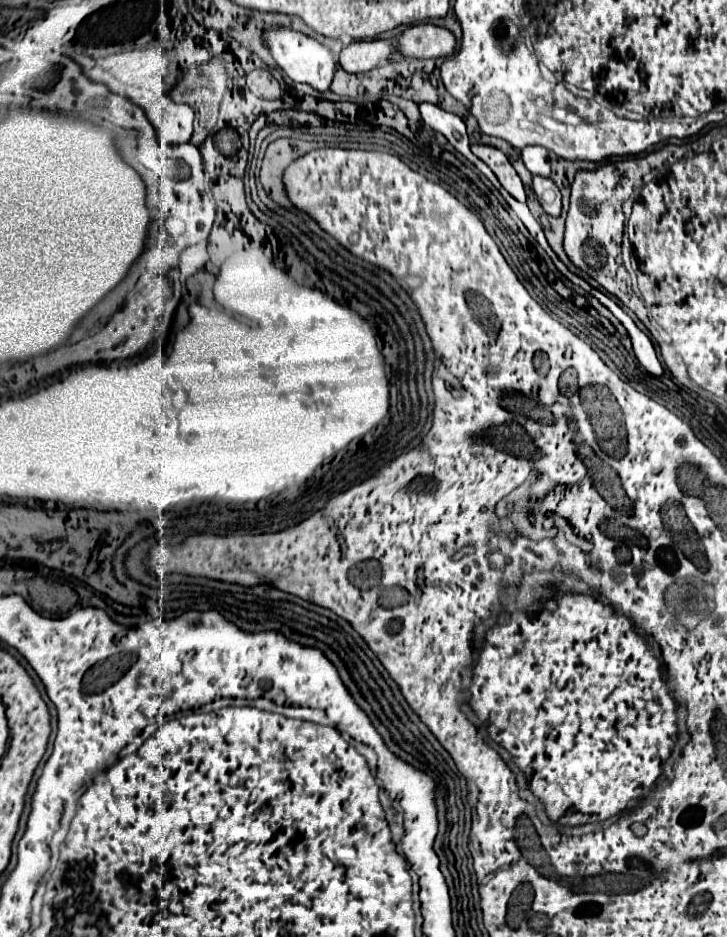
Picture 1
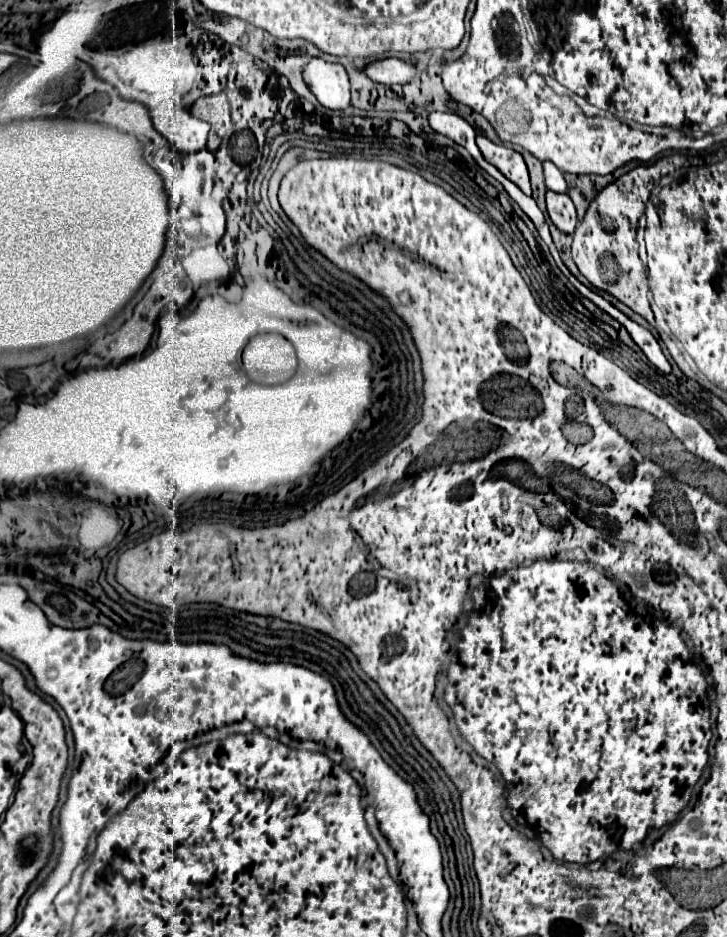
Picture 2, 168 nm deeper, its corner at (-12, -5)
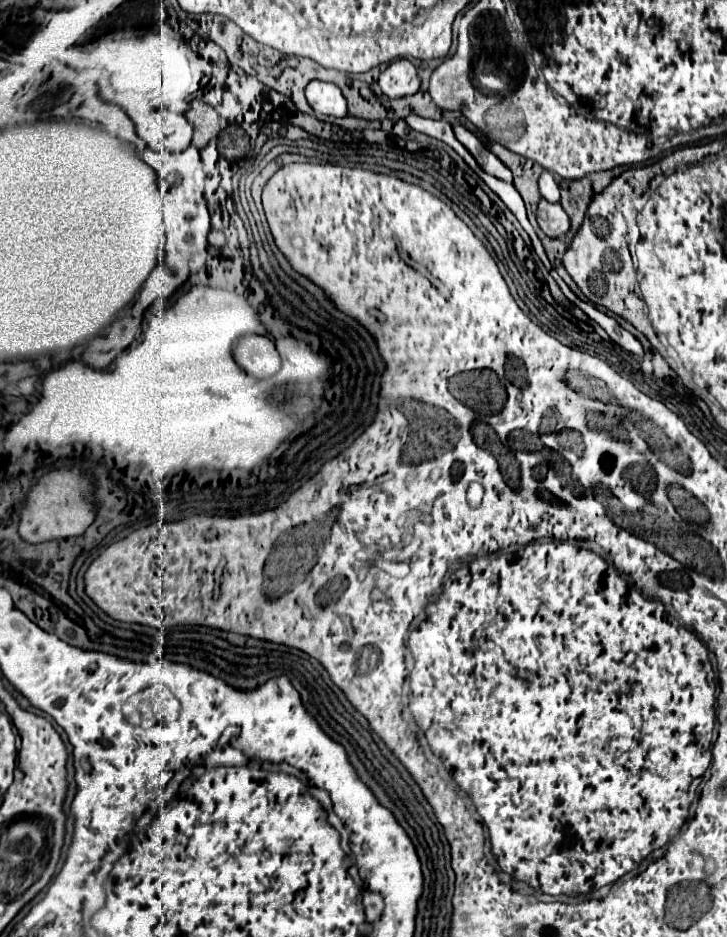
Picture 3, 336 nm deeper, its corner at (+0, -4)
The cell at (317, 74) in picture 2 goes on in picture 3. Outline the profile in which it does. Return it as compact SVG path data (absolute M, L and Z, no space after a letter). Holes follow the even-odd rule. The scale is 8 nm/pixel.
M313 79L305 87L305 97L317 113L333 115L333 117L345 117L347 115L345 97L335 83L325 83L325 81Z

